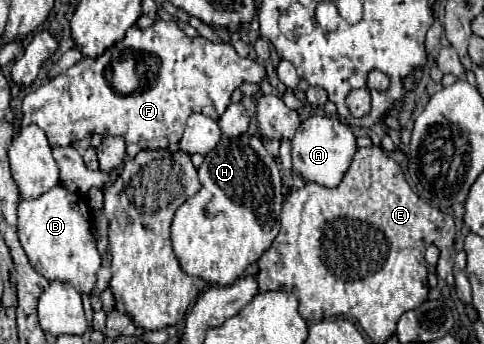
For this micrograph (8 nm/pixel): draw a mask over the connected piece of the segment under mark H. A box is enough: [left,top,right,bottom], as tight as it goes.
[171,134,283,286]

